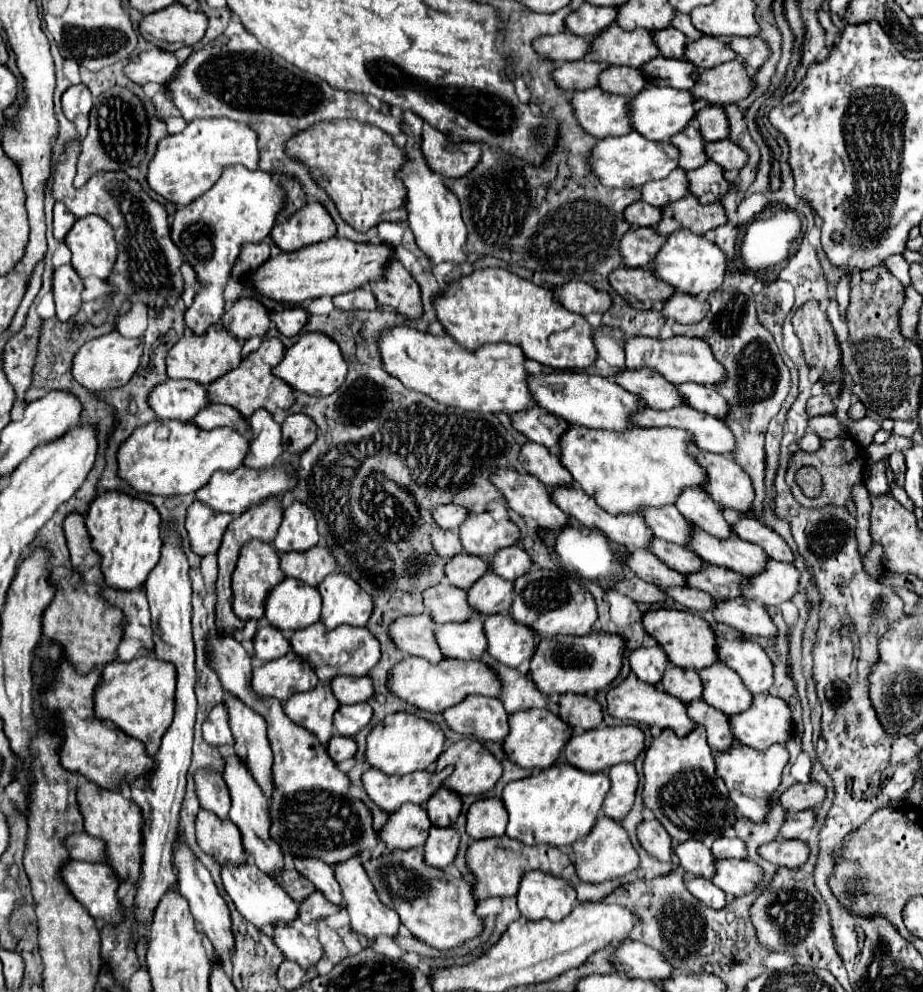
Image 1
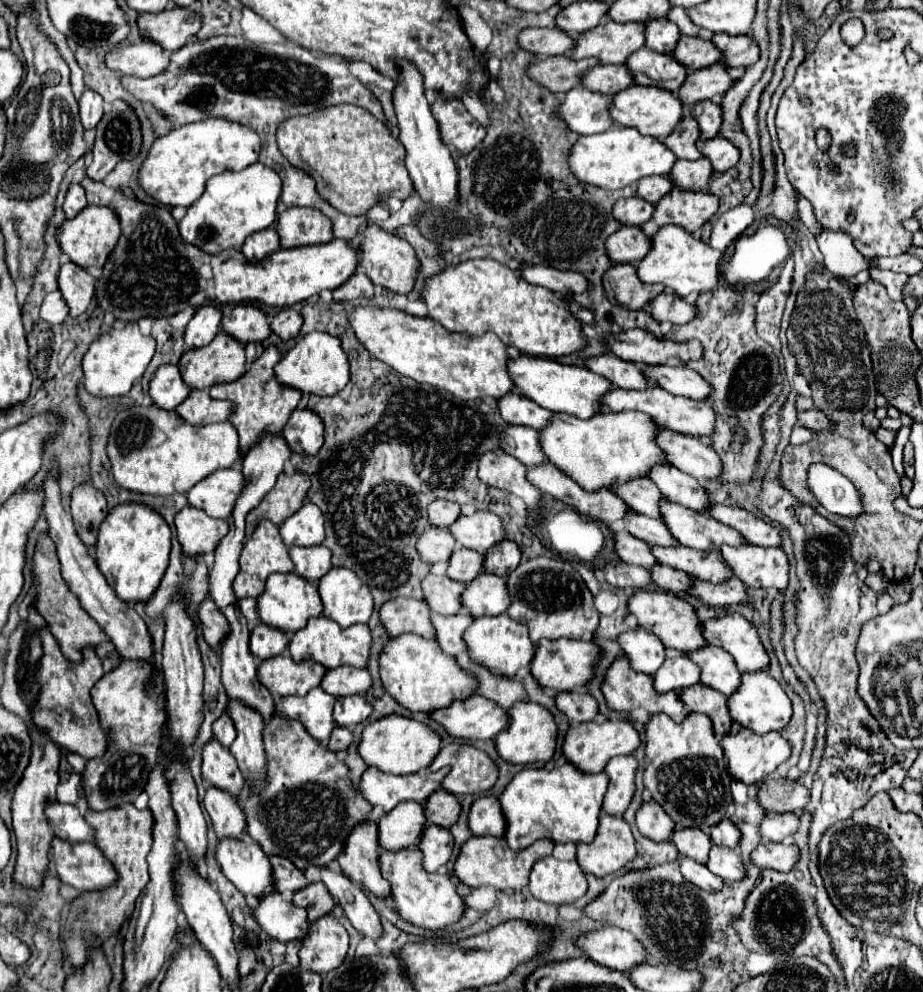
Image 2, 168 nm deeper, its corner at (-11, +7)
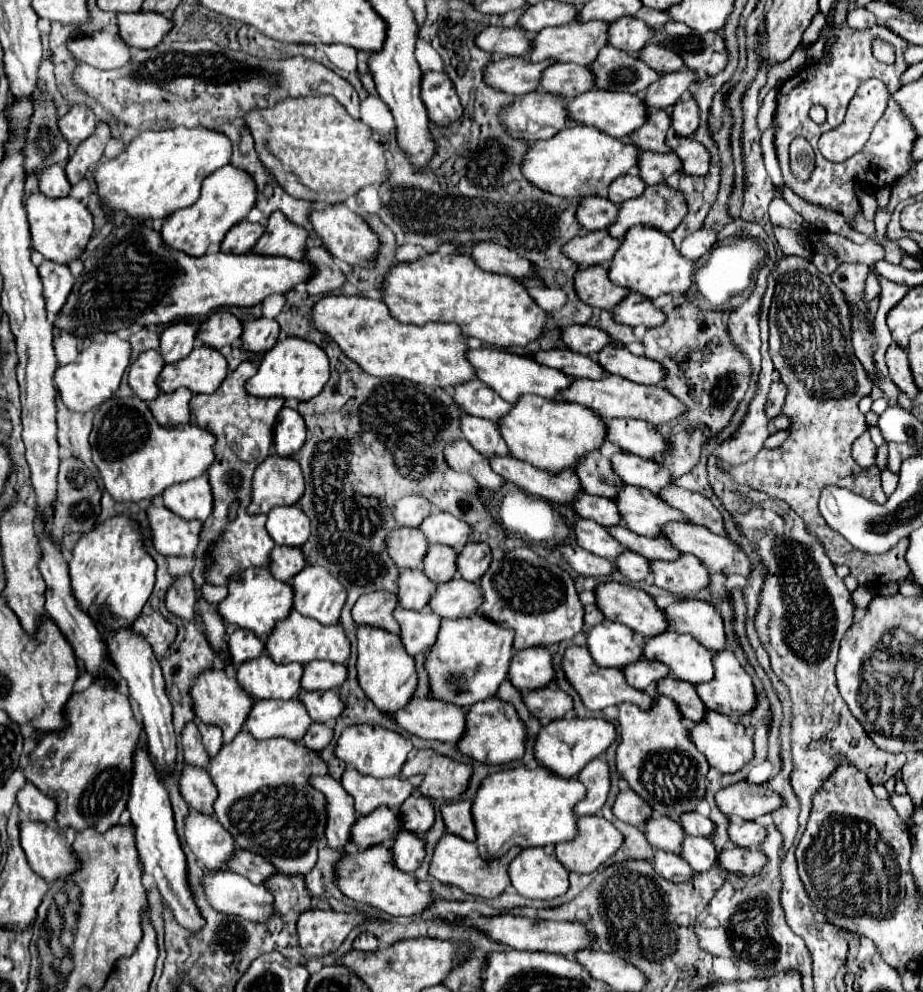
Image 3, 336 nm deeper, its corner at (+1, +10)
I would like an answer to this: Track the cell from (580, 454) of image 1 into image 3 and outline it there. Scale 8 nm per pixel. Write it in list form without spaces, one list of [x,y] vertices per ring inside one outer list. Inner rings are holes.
[[[523,395],[523,399],[517,399],[511,411],[497,421],[497,427],[511,457],[551,473],[573,469],[579,457],[605,443],[605,423],[593,411],[567,401],[551,403],[551,399],[541,399],[539,395]]]

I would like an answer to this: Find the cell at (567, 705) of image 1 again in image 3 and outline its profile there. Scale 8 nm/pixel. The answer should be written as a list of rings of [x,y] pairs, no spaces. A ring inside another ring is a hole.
[[[549,687],[525,693],[523,703],[527,705],[529,713],[541,721],[541,725],[547,725],[555,719],[563,719],[563,715],[573,709],[573,701],[567,693]]]

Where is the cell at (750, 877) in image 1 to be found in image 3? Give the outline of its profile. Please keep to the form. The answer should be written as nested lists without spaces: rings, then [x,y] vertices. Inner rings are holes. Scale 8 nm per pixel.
[[[685,837],[679,855],[697,873],[711,869],[717,861],[717,851],[715,851],[711,839],[707,839],[707,837]]]

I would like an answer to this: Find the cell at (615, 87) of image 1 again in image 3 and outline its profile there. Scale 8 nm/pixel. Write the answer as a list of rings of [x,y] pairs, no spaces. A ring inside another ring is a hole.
[[[555,63],[543,71],[539,89],[545,93],[557,93],[565,99],[573,99],[593,89],[593,73],[589,71],[589,67],[575,63]]]

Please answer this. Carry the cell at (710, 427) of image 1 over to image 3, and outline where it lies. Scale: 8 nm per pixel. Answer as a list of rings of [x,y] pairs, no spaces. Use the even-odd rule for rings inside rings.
[[[605,375],[603,379],[573,379],[571,387],[567,391],[559,391],[559,395],[569,403],[585,405],[605,421],[613,417],[629,417],[629,419],[643,419],[651,425],[659,425],[675,419],[685,411],[683,403],[675,399],[675,395],[671,395],[661,385],[639,385],[619,375]]]

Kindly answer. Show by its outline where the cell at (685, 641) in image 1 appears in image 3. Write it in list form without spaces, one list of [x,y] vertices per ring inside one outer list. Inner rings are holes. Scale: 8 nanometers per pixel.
[[[601,583],[595,587],[595,605],[609,621],[631,627],[639,637],[653,637],[667,629],[663,611],[643,589],[625,583]]]

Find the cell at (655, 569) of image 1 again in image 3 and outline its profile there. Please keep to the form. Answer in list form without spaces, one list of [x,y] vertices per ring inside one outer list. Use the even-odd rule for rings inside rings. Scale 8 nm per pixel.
[[[577,519],[575,521],[575,539],[577,539],[577,545],[591,551],[593,555],[599,555],[599,553],[609,553],[603,555],[605,559],[615,559],[619,553],[625,551],[625,547],[621,547],[609,533],[605,527],[601,527],[599,523],[595,521],[589,521],[589,519]]]

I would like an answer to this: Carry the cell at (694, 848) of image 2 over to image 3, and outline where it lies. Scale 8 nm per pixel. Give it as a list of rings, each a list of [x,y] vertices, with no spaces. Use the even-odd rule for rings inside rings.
[[[649,817],[643,825],[643,831],[645,831],[647,841],[655,849],[663,849],[663,851],[669,851],[669,853],[681,851],[685,831],[677,821],[669,819],[669,817]]]

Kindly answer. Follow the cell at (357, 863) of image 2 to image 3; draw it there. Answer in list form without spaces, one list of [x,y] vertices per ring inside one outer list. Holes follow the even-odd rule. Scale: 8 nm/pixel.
[[[319,775],[311,779],[311,785],[319,789],[327,799],[327,845],[333,849],[339,849],[339,845],[349,843],[351,827],[357,819],[351,795],[343,791],[341,783],[335,781],[331,775]]]

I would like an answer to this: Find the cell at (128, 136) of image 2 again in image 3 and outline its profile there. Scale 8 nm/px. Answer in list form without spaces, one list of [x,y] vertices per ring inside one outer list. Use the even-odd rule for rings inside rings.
[[[97,123],[97,131],[87,141],[79,143],[79,147],[75,149],[75,155],[69,159],[69,163],[65,167],[65,173],[67,173],[67,179],[71,185],[81,181],[89,173],[89,169],[95,163],[99,163],[109,139],[111,139],[109,127],[105,123]]]

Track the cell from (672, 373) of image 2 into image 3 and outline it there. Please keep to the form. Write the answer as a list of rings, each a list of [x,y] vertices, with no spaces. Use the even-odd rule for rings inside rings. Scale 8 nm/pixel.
[[[607,345],[595,355],[595,361],[609,375],[619,375],[619,377],[625,377],[625,379],[629,379],[633,383],[657,385],[657,383],[661,383],[665,379],[665,369],[663,369],[661,363],[653,363],[647,357],[633,355],[625,347]]]

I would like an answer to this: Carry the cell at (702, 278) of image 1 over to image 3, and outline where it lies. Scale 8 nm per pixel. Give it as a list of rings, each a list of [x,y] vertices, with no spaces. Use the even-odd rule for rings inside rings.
[[[631,227],[623,237],[611,265],[609,279],[611,283],[625,287],[629,291],[637,291],[647,299],[657,299],[663,293],[685,293],[693,283],[695,263],[681,257],[673,247],[673,241],[653,227]]]

